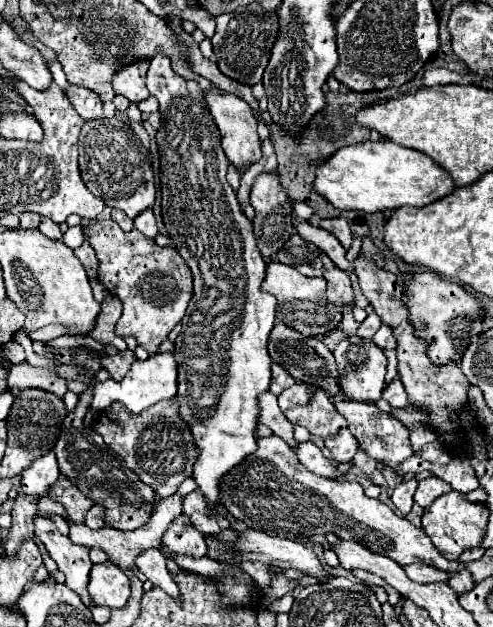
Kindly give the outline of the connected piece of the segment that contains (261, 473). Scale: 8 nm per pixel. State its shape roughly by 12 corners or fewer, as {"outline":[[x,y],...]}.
{"outline":[[279,436],[257,438],[221,478],[221,506],[289,540],[333,532],[399,562],[447,572],[421,528],[357,482],[327,480]]}

